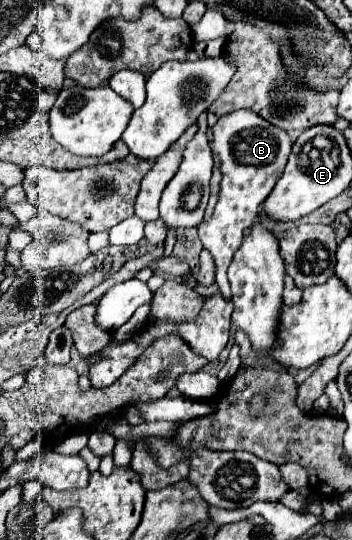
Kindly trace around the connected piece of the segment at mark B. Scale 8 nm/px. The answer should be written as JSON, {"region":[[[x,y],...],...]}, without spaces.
{"region":[[[237,110],[233,114],[221,116],[217,124],[213,126],[213,144],[211,148],[221,158],[221,184],[219,184],[219,198],[213,208],[213,214],[209,220],[203,220],[197,226],[201,246],[211,252],[215,264],[217,264],[217,288],[219,294],[229,300],[231,288],[227,282],[227,266],[233,260],[233,254],[241,246],[243,232],[257,220],[259,206],[265,202],[265,198],[271,194],[273,186],[283,174],[283,168],[287,164],[287,158],[291,154],[293,140],[289,134],[269,122],[265,122],[261,116],[249,112],[249,110]]]}

